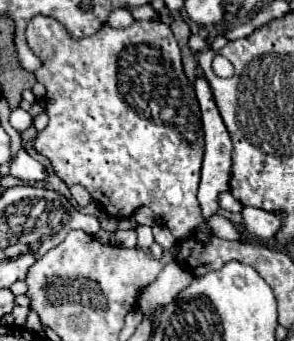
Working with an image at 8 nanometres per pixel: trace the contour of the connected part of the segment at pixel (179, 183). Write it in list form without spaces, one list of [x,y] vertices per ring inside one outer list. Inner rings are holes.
[[[34,16],[26,28],[26,38],[32,52],[44,62],[34,76],[46,86],[46,114],[50,116],[48,126],[38,132],[34,146],[52,162],[56,174],[68,186],[82,184],[94,202],[114,218],[128,218],[136,208],[148,206],[164,226],[170,228],[176,240],[186,238],[204,222],[212,226],[210,230],[218,238],[238,242],[248,240],[234,222],[220,214],[210,216],[210,220],[202,220],[202,210],[196,200],[204,156],[200,106],[194,94],[194,84],[182,70],[176,38],[166,24],[140,20],[122,30],[102,26],[88,38],[72,40],[58,20]]]

